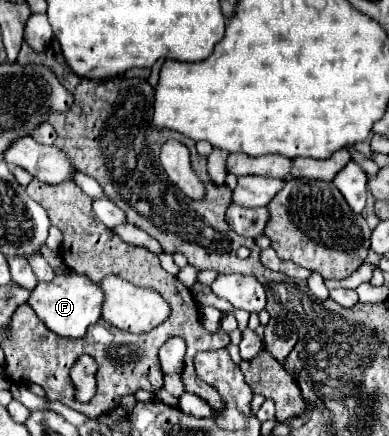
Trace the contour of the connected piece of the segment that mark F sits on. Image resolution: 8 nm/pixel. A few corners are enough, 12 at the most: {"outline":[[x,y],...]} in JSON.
{"outline":[[76,272],[40,282],[28,300],[62,338],[100,320],[104,294]]}

